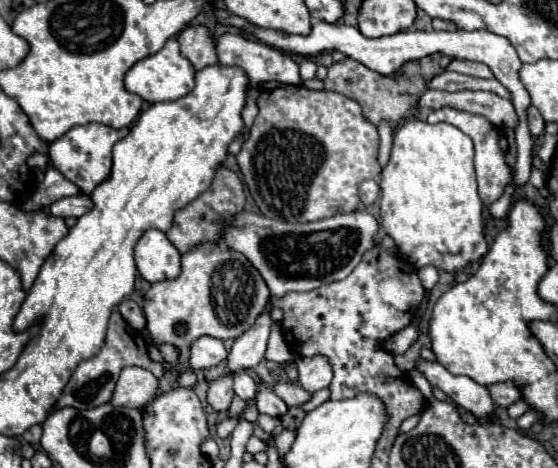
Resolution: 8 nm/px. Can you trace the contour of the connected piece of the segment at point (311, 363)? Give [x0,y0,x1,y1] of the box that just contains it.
[297,355,333,393]

